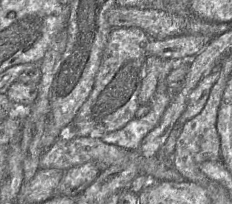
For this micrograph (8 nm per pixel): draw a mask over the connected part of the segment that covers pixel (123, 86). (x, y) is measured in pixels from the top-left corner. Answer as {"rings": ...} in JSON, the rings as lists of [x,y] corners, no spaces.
{"rings":[[[137,27],[115,28],[109,34],[93,88],[68,130],[75,137],[98,137],[124,127],[136,115],[145,70],[146,46],[151,38]]]}

